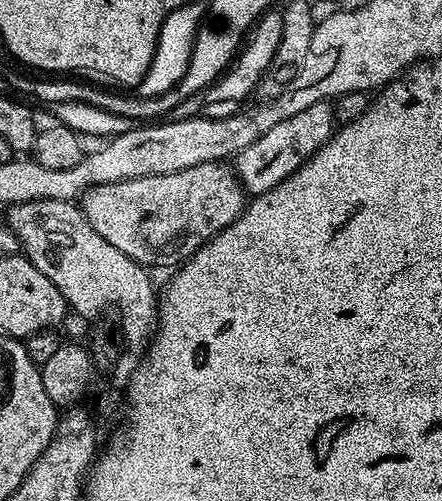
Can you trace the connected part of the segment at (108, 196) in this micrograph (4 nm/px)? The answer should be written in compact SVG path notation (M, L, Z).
M227 163L199 164L174 174L158 174L119 180L109 184L99 184L89 188L82 197L82 209L94 228L110 242L111 246L126 254L136 263L149 269L175 269L193 256L202 245L207 244L232 220L240 217L246 203L246 193L240 179Z

